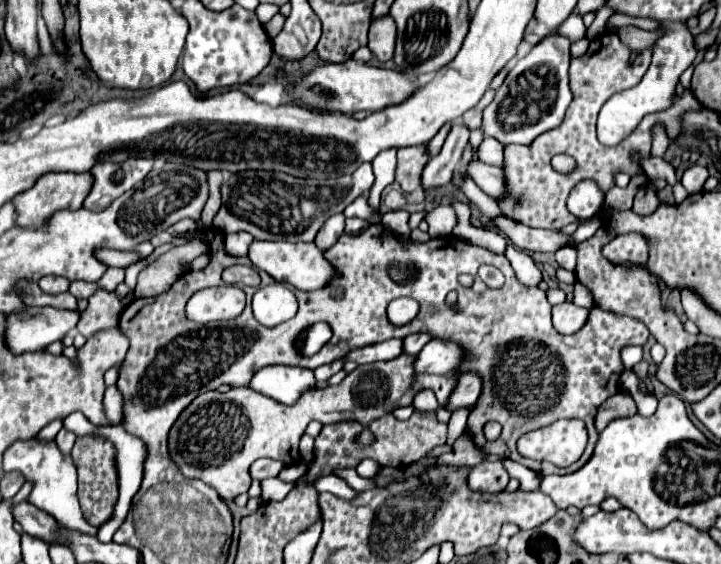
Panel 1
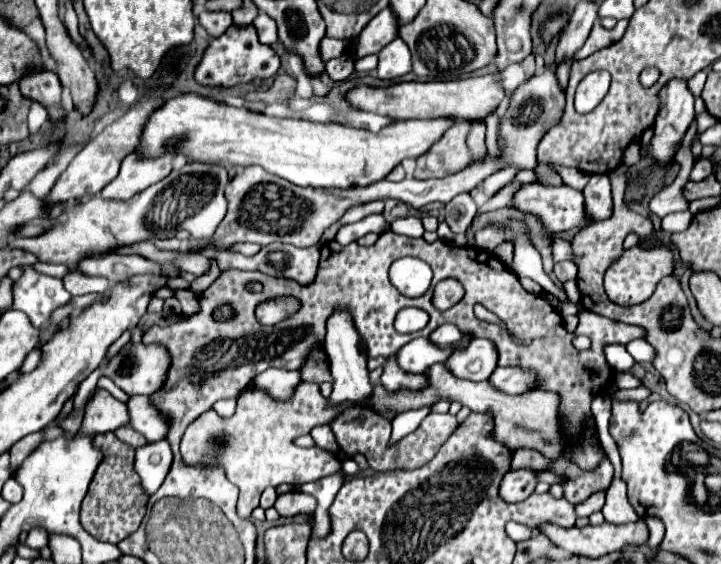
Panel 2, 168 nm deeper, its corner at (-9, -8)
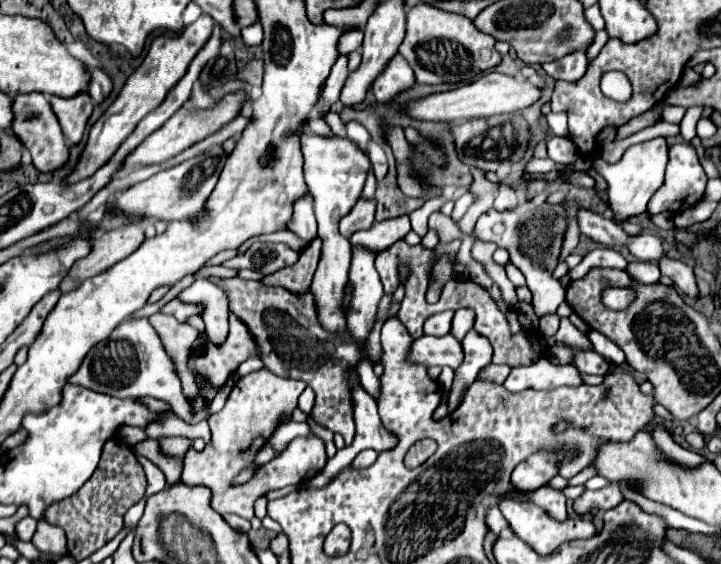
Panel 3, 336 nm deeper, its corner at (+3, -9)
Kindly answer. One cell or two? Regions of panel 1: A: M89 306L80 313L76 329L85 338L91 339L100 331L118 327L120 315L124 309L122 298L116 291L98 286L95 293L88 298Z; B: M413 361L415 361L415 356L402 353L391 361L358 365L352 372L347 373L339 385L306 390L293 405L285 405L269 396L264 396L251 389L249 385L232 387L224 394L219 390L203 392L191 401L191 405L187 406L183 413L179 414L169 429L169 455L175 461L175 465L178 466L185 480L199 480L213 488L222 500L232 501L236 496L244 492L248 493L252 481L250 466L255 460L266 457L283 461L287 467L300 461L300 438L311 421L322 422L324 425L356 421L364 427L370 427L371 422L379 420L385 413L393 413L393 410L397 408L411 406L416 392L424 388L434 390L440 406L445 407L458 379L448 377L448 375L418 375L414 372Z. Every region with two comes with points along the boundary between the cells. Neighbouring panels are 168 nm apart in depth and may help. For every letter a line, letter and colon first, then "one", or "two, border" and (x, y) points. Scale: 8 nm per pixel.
A: one
B: one

